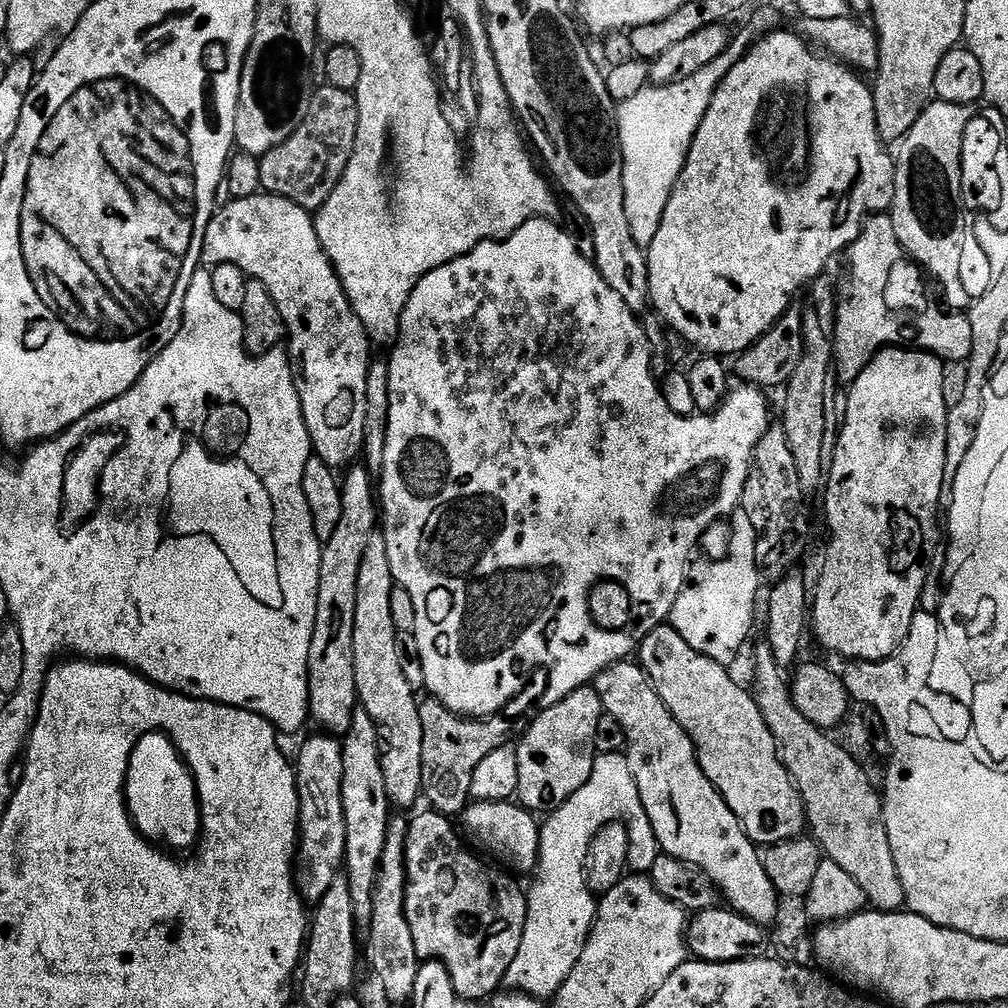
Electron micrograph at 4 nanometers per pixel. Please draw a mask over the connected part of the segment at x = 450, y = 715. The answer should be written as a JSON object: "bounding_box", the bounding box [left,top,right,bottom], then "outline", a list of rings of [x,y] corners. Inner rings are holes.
{"bounding_box":[419,698,512,818],"outline":[[[435,698],[419,705],[422,724],[422,796],[440,815],[456,818],[470,803],[474,770],[482,758],[494,754],[512,737],[512,724],[507,715],[497,714],[487,718],[457,716]]]}

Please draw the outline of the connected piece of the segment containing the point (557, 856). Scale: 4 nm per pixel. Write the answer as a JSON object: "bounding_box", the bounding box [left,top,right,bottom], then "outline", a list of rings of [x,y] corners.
{"bounding_box":[506,754,660,998],"outline":[[[600,754],[592,764],[590,778],[561,808],[547,817],[538,832],[538,859],[534,869],[536,881],[527,889],[528,917],[522,934],[522,946],[506,977],[509,989],[535,998],[555,997],[566,982],[570,970],[578,966],[582,950],[596,921],[597,897],[588,888],[584,876],[584,859],[590,842],[607,824],[623,822],[628,829],[630,853],[633,857],[652,858],[660,852],[660,844],[650,818],[640,801],[640,791],[630,774],[627,759],[620,754]]]}

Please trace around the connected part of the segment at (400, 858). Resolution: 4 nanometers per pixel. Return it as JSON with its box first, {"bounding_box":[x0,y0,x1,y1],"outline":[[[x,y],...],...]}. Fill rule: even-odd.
{"bounding_box":[366,819,418,1005],"outline":[[[389,819],[388,833],[386,834],[386,846],[382,850],[380,865],[376,867],[376,886],[372,890],[372,919],[368,932],[368,944],[366,940],[366,960],[369,960],[374,967],[380,968],[380,984],[384,987],[384,996],[392,1004],[407,1005],[414,994],[414,982],[416,981],[416,969],[418,957],[414,950],[414,934],[410,934],[408,919],[404,913],[404,899],[406,898],[406,886],[408,875],[406,874],[406,838],[408,837],[409,821]]]}

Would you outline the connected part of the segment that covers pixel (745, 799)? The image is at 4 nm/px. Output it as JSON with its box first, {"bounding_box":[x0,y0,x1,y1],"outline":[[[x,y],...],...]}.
{"bounding_box":[638,626,806,846],"outline":[[[661,626],[653,630],[641,642],[638,649],[638,663],[648,676],[648,683],[662,698],[666,710],[686,730],[690,742],[696,751],[696,761],[706,778],[718,790],[718,794],[730,806],[730,810],[738,818],[744,832],[757,846],[781,844],[784,840],[794,840],[805,831],[806,817],[804,804],[800,800],[798,790],[790,778],[790,774],[782,766],[776,753],[776,743],[758,710],[751,691],[739,688],[725,669],[710,658],[698,654],[670,626]]]}

